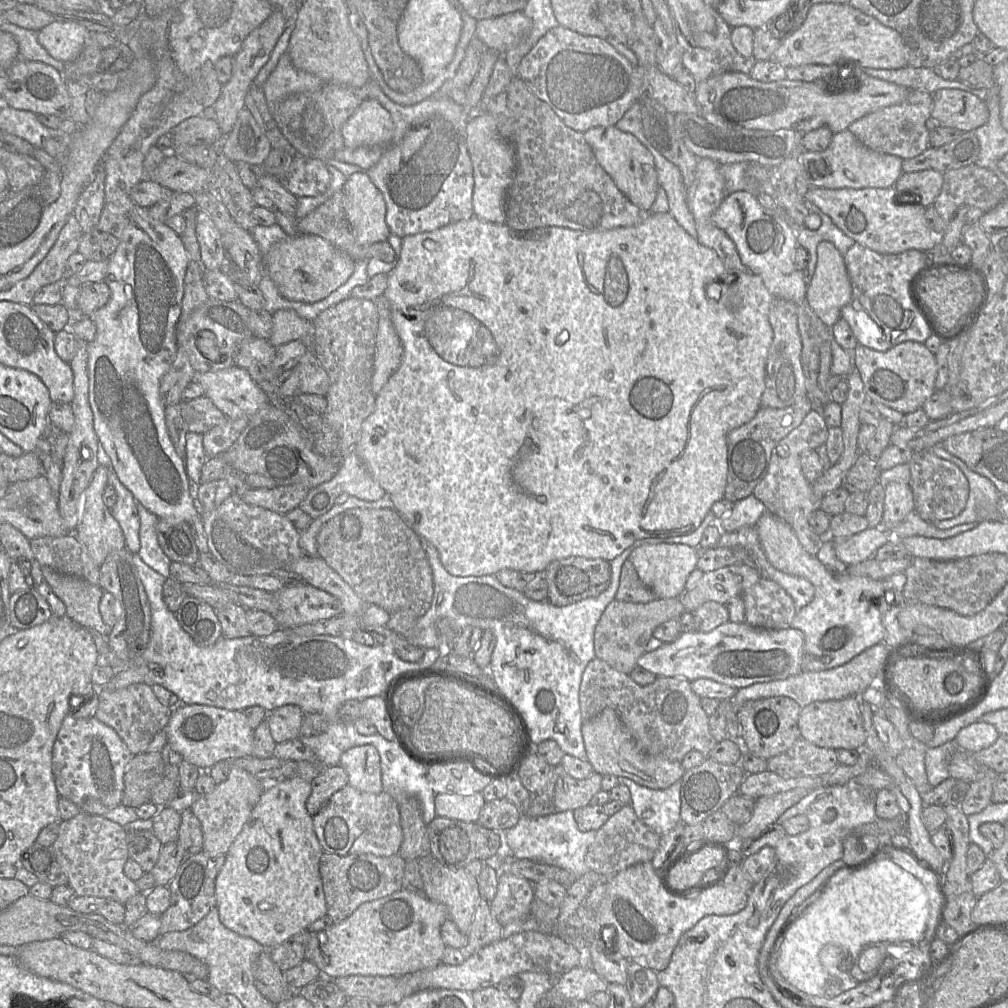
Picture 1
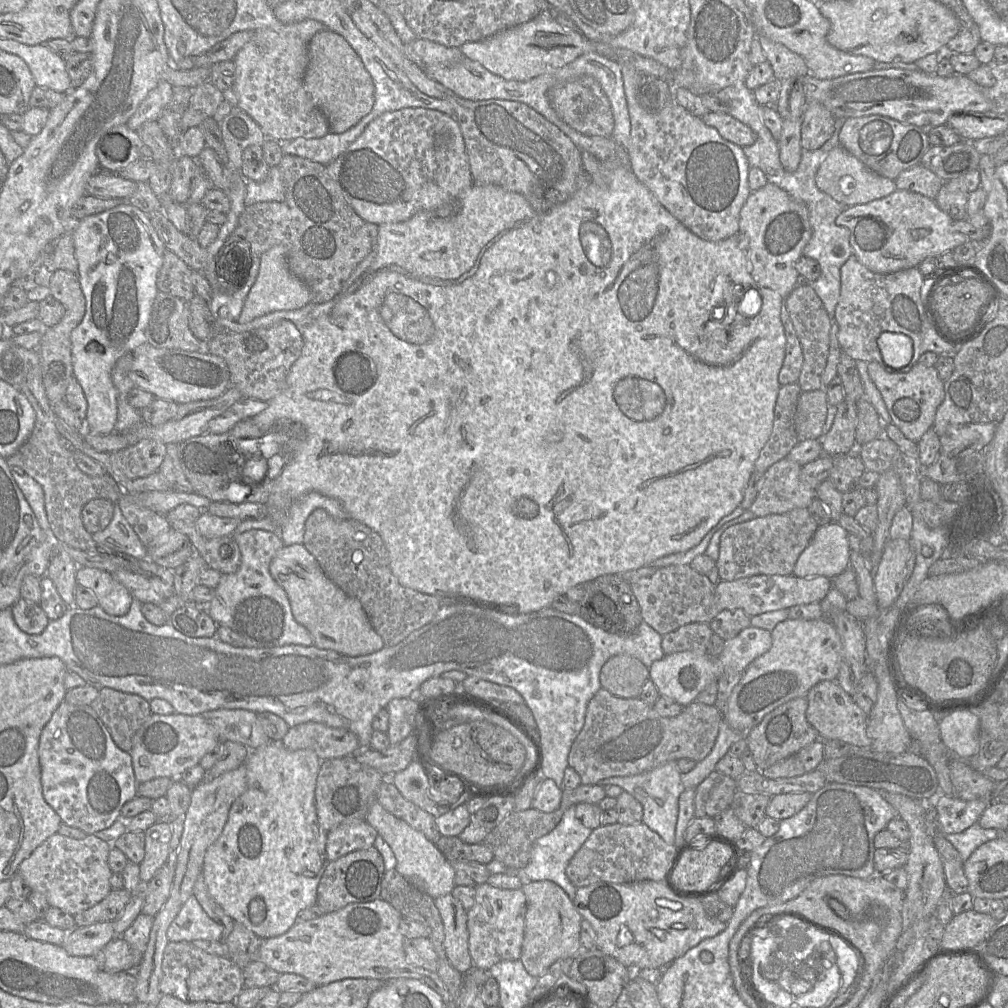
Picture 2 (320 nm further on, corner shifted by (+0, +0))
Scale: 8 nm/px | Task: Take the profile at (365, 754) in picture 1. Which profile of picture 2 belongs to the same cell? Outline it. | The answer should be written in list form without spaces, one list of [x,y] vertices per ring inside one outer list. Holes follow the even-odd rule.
[[[377,800],[370,806],[366,821],[388,843],[397,860],[395,868],[404,878],[433,899],[452,893],[456,871],[435,843],[404,820],[386,811]]]

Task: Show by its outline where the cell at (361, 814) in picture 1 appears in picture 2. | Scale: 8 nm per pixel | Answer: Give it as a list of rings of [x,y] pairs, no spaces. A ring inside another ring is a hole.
[[[366,820],[344,823],[327,832],[326,853],[334,861],[348,853],[373,846],[377,830]]]

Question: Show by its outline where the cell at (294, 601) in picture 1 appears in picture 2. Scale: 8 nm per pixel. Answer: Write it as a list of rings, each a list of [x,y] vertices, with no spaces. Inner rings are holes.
[[[251,529],[231,535],[241,552],[241,563],[235,573],[222,574],[215,596],[206,605],[206,612],[219,626],[235,631],[243,640],[244,647],[273,648],[286,645],[313,645],[310,632],[299,624],[291,610],[285,590],[270,573],[270,564],[284,543],[275,532]]]

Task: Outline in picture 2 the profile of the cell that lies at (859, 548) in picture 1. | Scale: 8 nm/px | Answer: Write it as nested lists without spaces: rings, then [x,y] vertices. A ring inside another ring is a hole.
[[[837,522],[819,526],[793,569],[797,577],[825,576],[833,579],[850,563],[848,533]]]

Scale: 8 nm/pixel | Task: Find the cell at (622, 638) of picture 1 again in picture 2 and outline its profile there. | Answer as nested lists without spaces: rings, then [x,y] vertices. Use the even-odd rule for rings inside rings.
[[[628,654],[610,657],[602,666],[599,676],[601,686],[621,698],[637,698],[649,679],[649,668]]]

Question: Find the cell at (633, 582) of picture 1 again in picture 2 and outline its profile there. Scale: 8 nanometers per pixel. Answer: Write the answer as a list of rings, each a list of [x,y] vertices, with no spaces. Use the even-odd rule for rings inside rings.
[[[670,565],[659,568],[652,575],[630,583],[640,607],[642,619],[659,634],[664,635],[677,628],[693,623],[711,620],[720,612],[715,585],[687,565]]]

